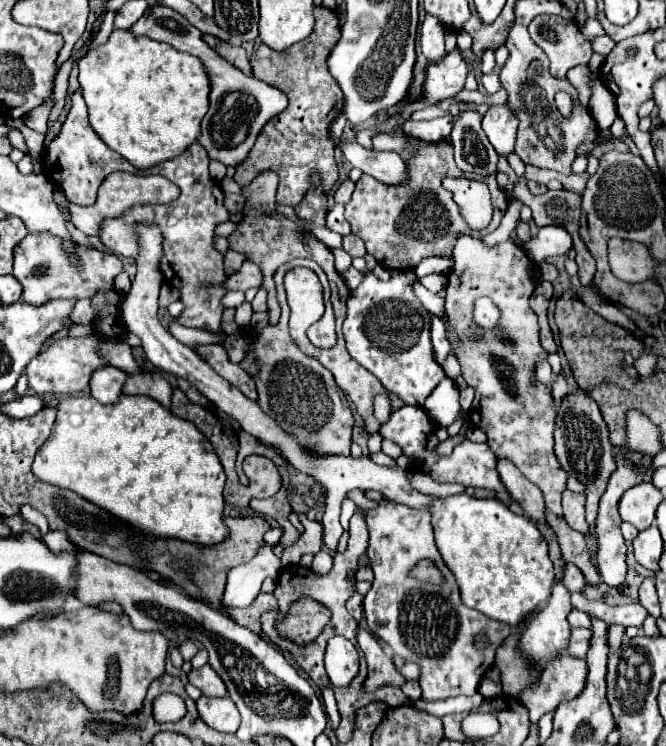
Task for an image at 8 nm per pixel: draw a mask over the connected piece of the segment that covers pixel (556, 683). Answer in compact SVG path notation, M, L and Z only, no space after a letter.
M568 654L556 656L542 672L536 690L526 690L520 702L530 710L530 722L536 724L546 712L554 712L562 700L572 700L584 688L588 666Z

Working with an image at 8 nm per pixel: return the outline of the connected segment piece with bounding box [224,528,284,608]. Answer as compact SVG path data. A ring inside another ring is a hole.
M270 528L264 534L264 544L258 554L246 562L242 568L232 568L228 574L228 584L224 592L224 604L236 608L248 608L260 594L264 578L278 578L284 570L284 564L274 554L274 546L280 542L282 530ZM258 590L258 592L252 592Z

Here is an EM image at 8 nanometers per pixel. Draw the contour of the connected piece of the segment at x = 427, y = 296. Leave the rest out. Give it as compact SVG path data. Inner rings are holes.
M422 284L416 286L416 296L420 298L420 302L424 302L424 308L426 308L428 312L432 312L434 316L438 316L440 320L444 318L444 298L442 298L442 296L432 294L430 290L422 288Z

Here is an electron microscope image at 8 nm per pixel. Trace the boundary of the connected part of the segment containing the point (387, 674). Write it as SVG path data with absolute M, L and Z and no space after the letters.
M358 628L358 646L362 648L366 662L368 662L368 678L364 682L368 692L376 690L382 684L402 686L406 682L404 676L396 670L392 658L384 654L380 642L364 628Z

